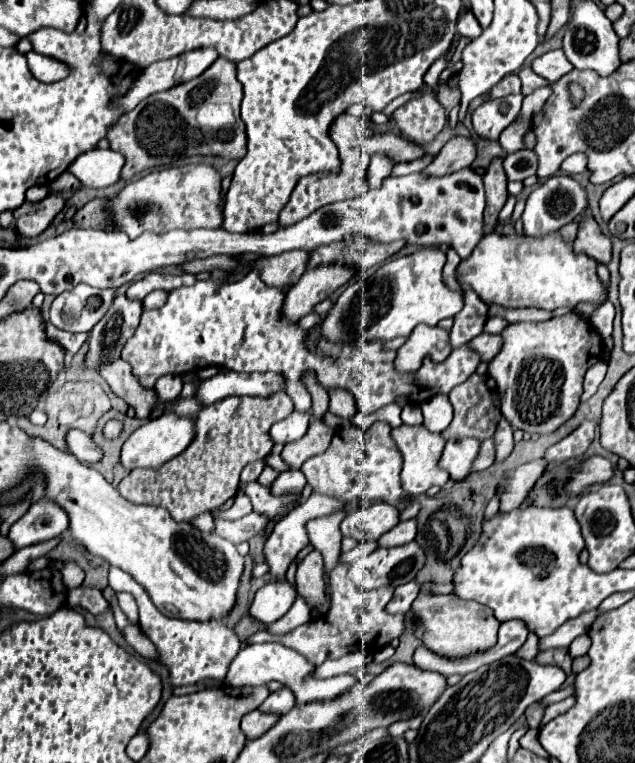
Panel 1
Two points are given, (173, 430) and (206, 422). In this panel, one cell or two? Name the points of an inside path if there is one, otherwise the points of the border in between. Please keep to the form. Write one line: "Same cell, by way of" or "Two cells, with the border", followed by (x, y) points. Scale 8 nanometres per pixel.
Two cells, with the border (131, 471), (136, 468), (159, 468), (164, 462), (175, 458), (178, 454), (182, 454), (196, 437), (195, 417)

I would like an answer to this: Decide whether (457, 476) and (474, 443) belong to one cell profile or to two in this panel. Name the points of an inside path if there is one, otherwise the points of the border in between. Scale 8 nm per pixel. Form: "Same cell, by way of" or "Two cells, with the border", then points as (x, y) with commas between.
Same cell, by way of (462, 460)

